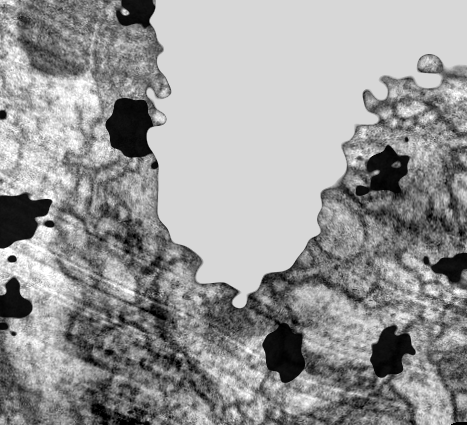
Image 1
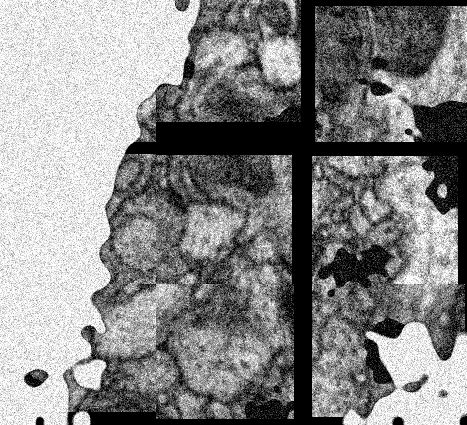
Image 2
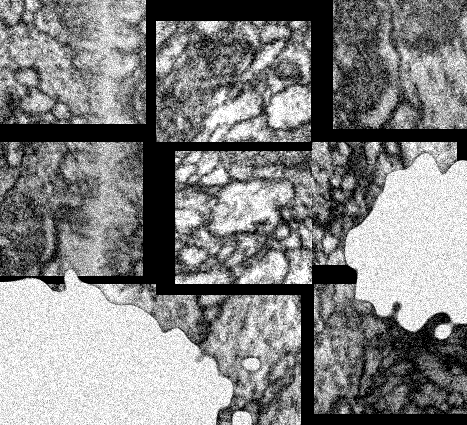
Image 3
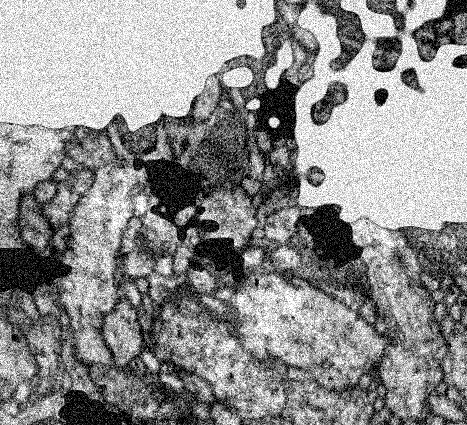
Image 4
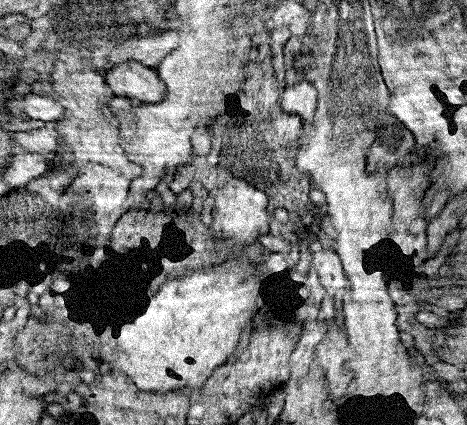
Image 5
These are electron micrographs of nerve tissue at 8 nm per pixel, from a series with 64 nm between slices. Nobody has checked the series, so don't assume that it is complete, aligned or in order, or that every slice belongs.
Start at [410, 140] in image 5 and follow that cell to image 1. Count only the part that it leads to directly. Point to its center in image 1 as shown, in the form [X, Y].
[105, 149]

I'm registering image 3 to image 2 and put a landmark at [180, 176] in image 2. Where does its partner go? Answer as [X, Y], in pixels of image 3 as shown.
[212, 169]

